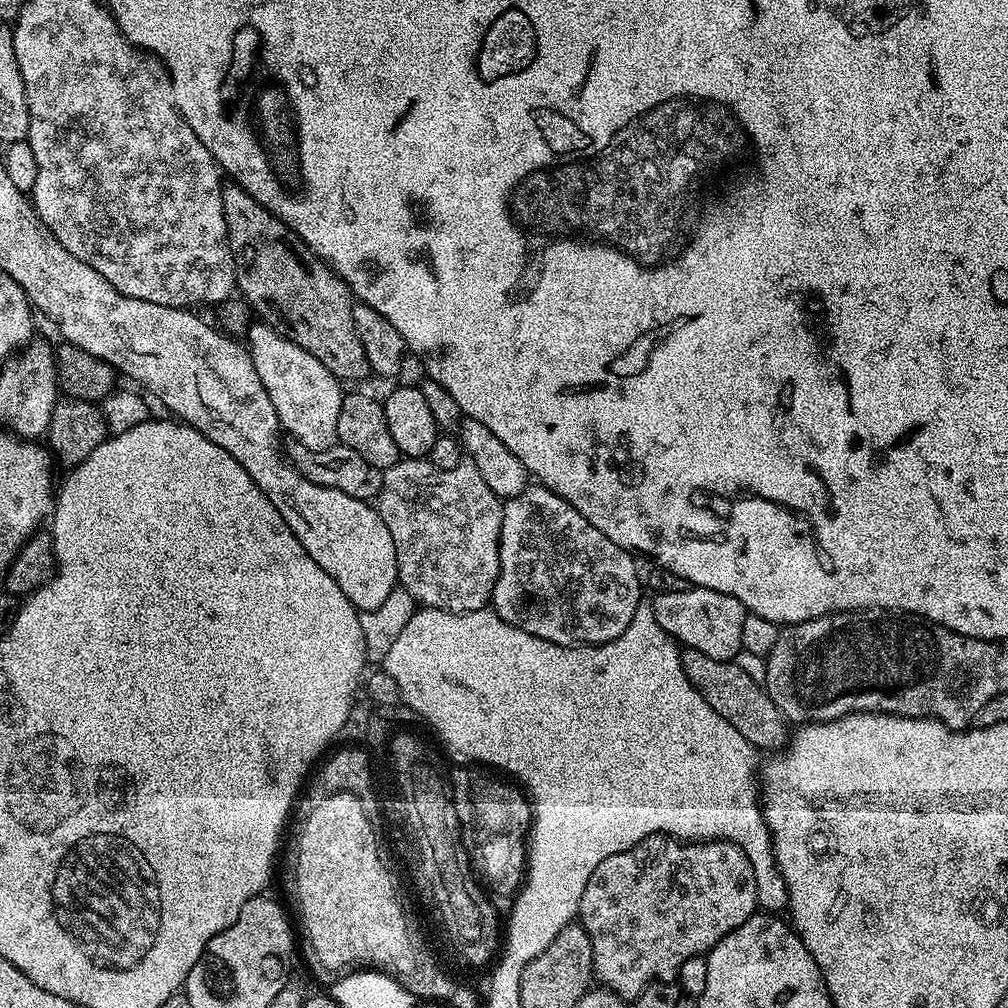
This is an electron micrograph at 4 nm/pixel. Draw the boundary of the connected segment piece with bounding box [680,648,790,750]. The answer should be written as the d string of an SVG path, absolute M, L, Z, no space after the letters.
M684 648L680 657L686 670L686 678L690 678L702 698L706 698L706 702L710 702L710 706L714 706L714 710L718 710L718 714L722 714L722 718L726 718L726 722L730 722L730 726L734 726L734 730L738 730L738 734L746 738L746 742L750 742L758 750L779 750L788 743L789 725L763 684L754 682L733 661L709 658L702 654L702 650Z

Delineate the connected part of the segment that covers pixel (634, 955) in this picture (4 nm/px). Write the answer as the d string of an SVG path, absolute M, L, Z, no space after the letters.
M659 834L638 842L622 854L614 854L590 874L578 913L592 943L592 971L603 987L626 1001L633 1001L648 984L672 982L680 975L682 962L704 956L730 930L742 926L746 918L755 916L756 879L750 858L729 840L685 842L675 836Z

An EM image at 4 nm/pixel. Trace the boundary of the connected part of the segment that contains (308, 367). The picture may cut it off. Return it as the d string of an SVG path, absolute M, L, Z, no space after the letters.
M267 322L255 323L247 325L249 328L246 347L252 356L254 370L258 370L258 378L262 381L262 386L266 386L266 394L270 394L270 402L274 402L274 410L280 419L281 429L285 433L288 431L287 435L291 439L302 442L302 446L315 452L334 446L338 442L336 438L338 410L342 410L342 398L345 395L340 389L342 388L341 381L337 380L334 374L330 374L330 370L326 370L326 366L322 366L322 362L318 362L318 358L314 358L314 354L302 350L302 346L298 346L292 340L287 340L271 324Z

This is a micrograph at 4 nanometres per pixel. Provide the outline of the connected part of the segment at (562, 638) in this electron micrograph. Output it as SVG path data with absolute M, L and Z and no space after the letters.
M539 482L524 488L522 494L507 497L503 501L503 505L504 513L502 514L502 530L500 531L500 573L494 582L490 601L491 611L496 612L498 618L502 618L502 622L506 622L518 630L526 630L526 634L534 634L534 638L542 638L546 642L554 642L555 644L569 646L605 644L618 638L618 634L622 634L622 630L626 630L626 626L630 626L630 618L634 618L638 606L642 603L642 596L640 596L642 572L640 576L639 570L636 569L637 557L622 546L614 546L614 542L610 542L610 538L606 538L606 534L602 534L602 530L590 526L590 522L586 522L586 518L582 518L582 514L578 514L578 510L574 510L574 506L570 506L570 502L566 502Z

